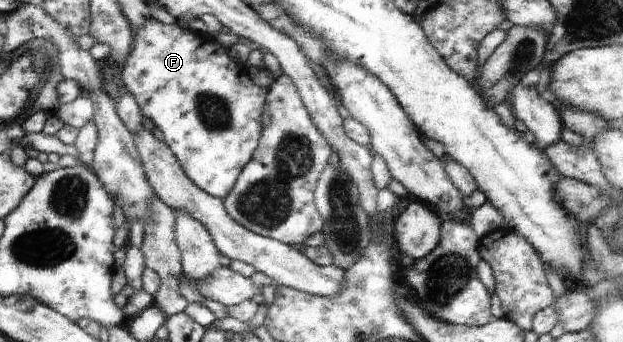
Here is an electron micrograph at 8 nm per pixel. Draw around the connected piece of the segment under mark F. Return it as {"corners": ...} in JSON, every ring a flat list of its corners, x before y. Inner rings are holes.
{"corners":[[147,18,141,25,134,31,134,42,130,54,125,61,125,65,122,70,122,85,126,91,133,97,136,97,138,106,141,108,142,114,153,121,154,125,159,128,159,131,163,133,164,142,171,148,173,155,179,160,181,167,187,174,187,177,203,191,206,191,209,195,218,197,220,200,224,200,227,194,233,189,241,170,245,167,245,164,251,159,253,152,258,146,260,135,262,134,262,117,266,111,266,95,268,90,257,86,251,77,248,75,246,66,238,64,235,58,232,58,225,52,226,42,222,38,211,40,203,37,197,33,193,33,187,28,183,28,176,24,164,24,156,20,155,18]]}

